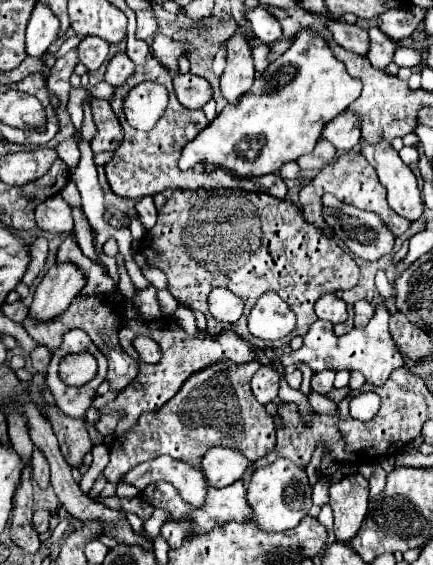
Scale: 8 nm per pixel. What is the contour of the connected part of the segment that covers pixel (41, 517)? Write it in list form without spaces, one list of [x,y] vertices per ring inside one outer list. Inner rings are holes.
[[[37,510],[37,512],[33,514],[33,526],[35,526],[35,530],[37,530],[39,534],[49,530],[49,518],[51,518],[51,512],[49,512],[49,510]]]

